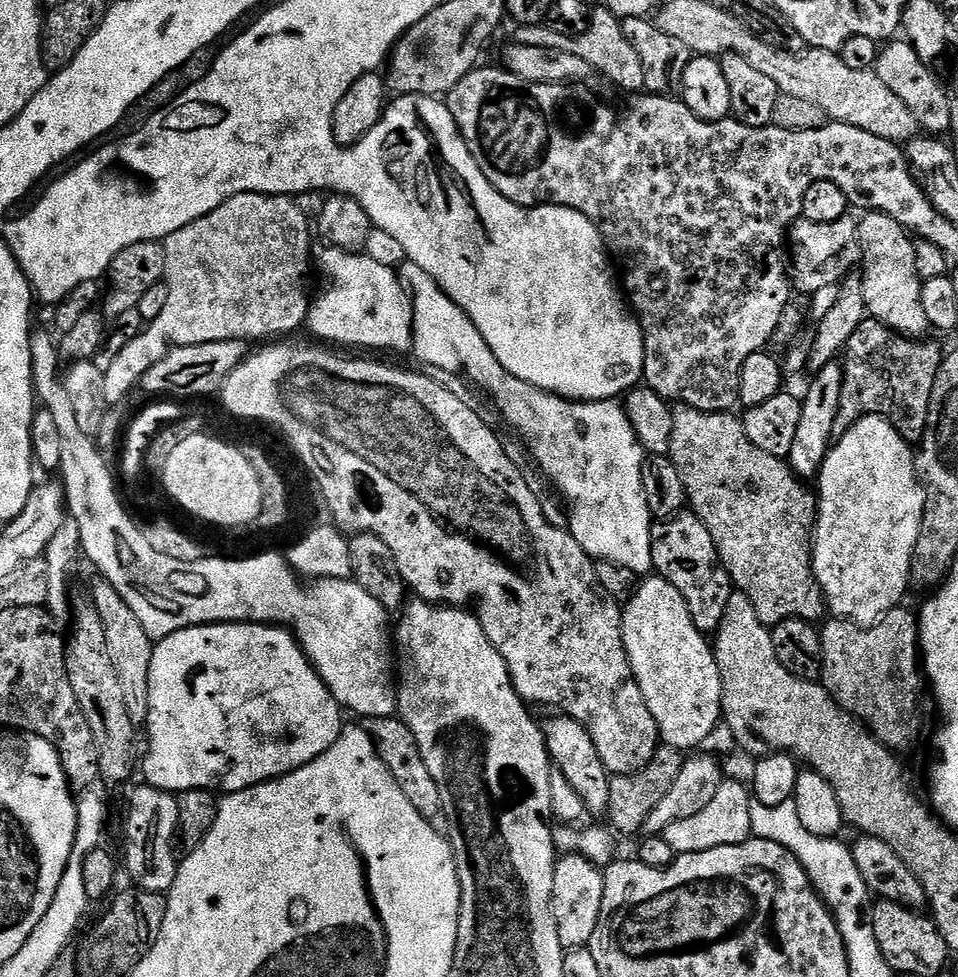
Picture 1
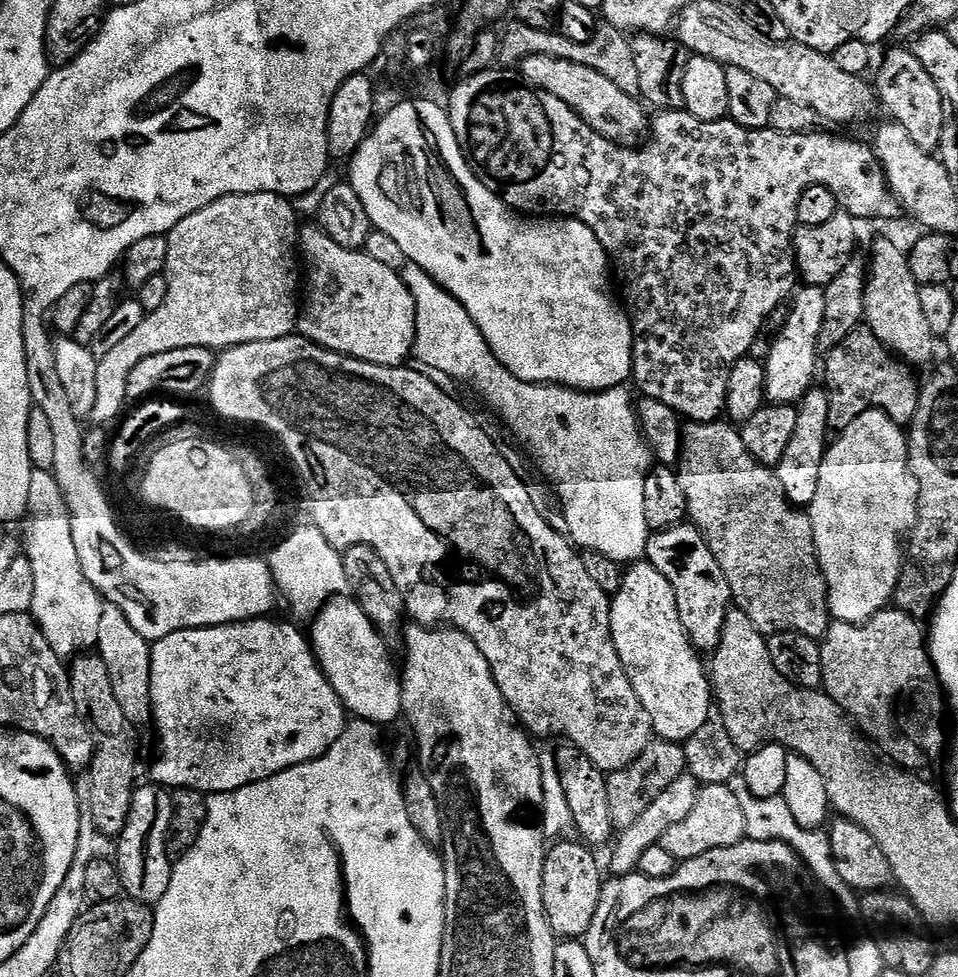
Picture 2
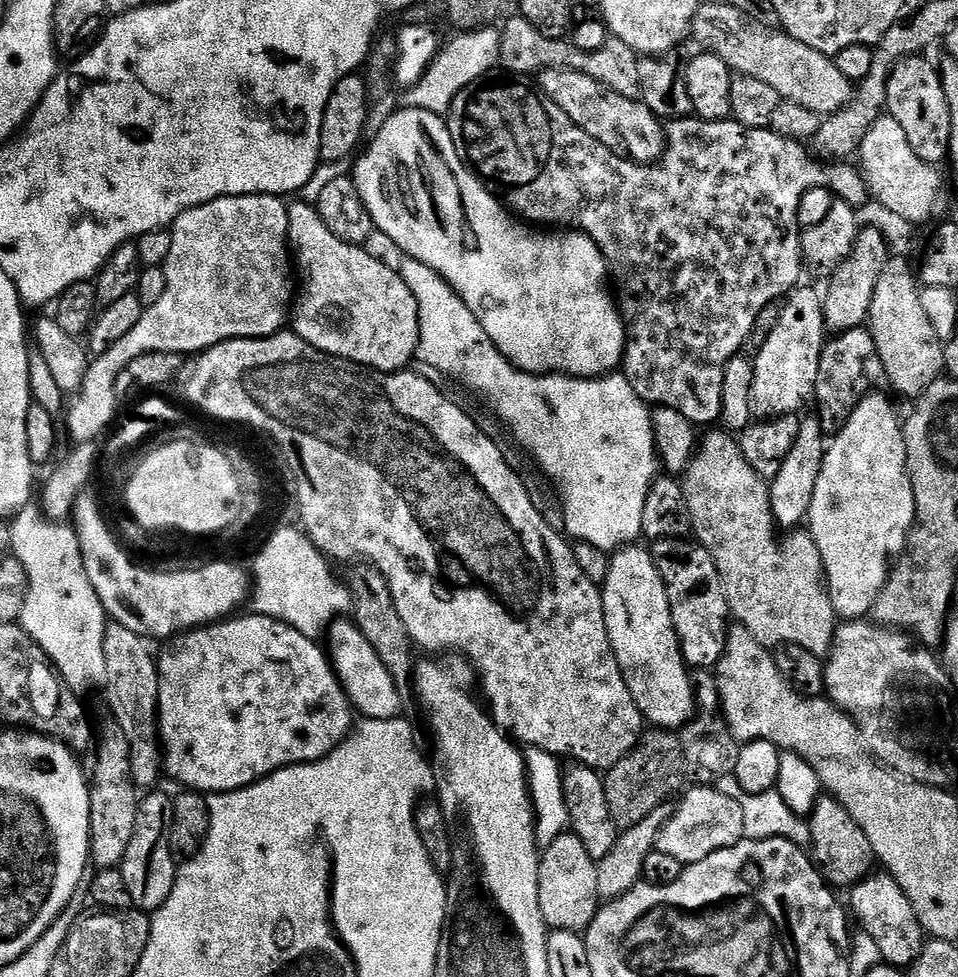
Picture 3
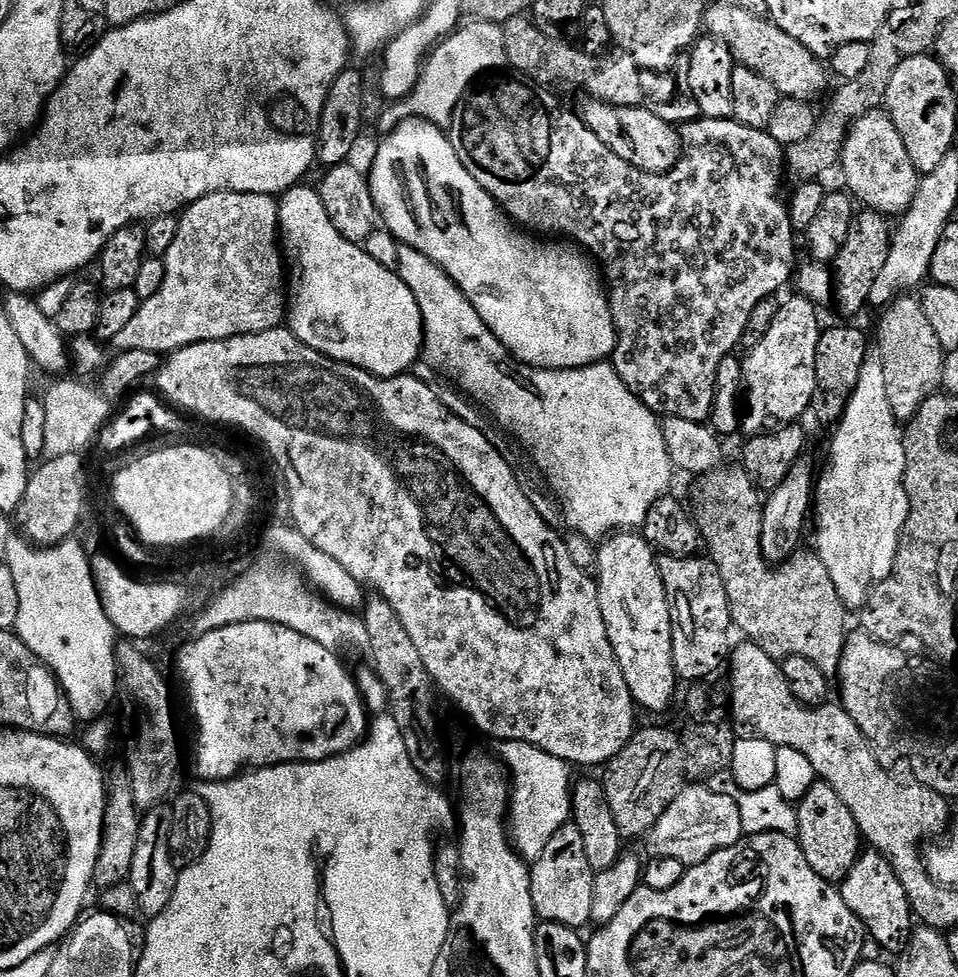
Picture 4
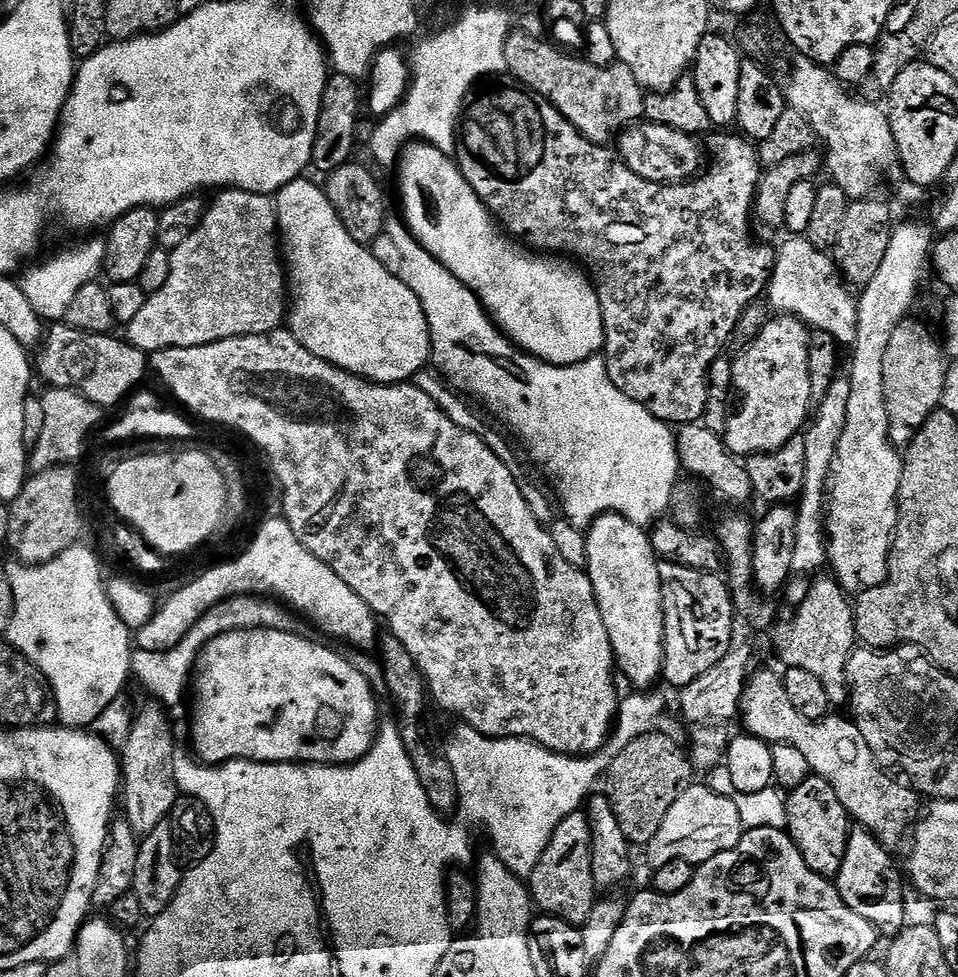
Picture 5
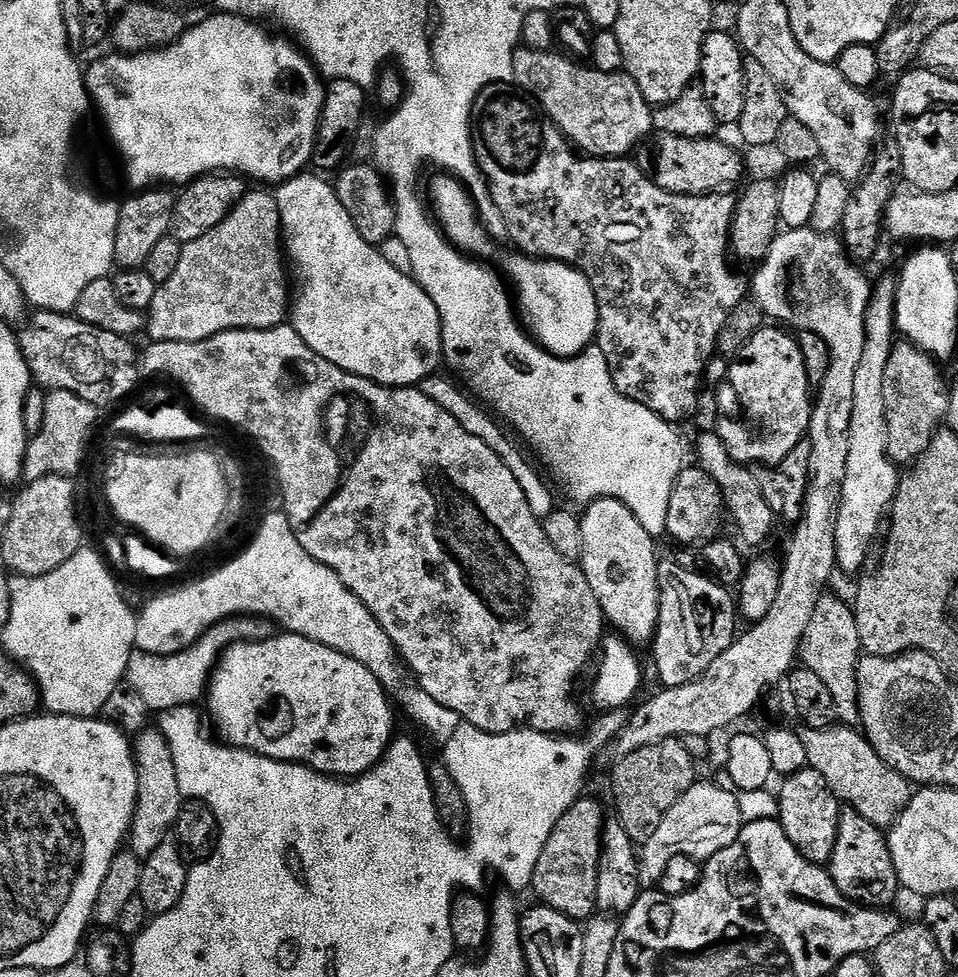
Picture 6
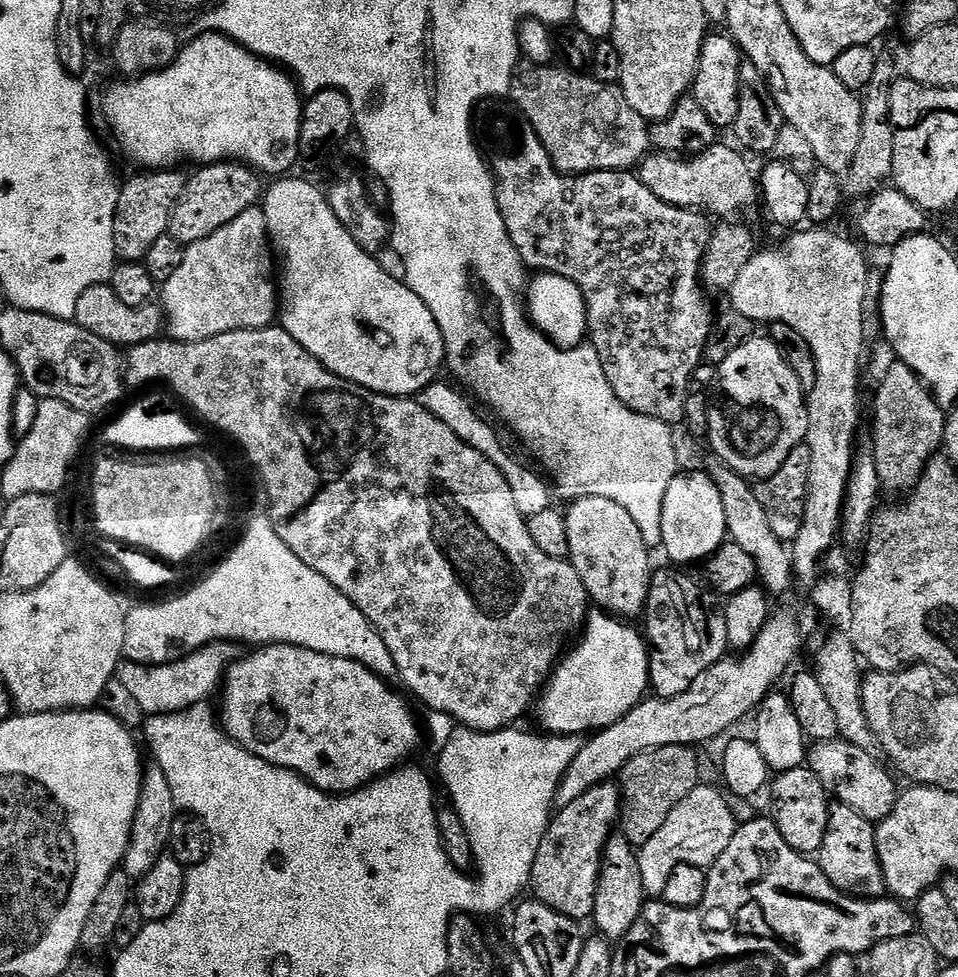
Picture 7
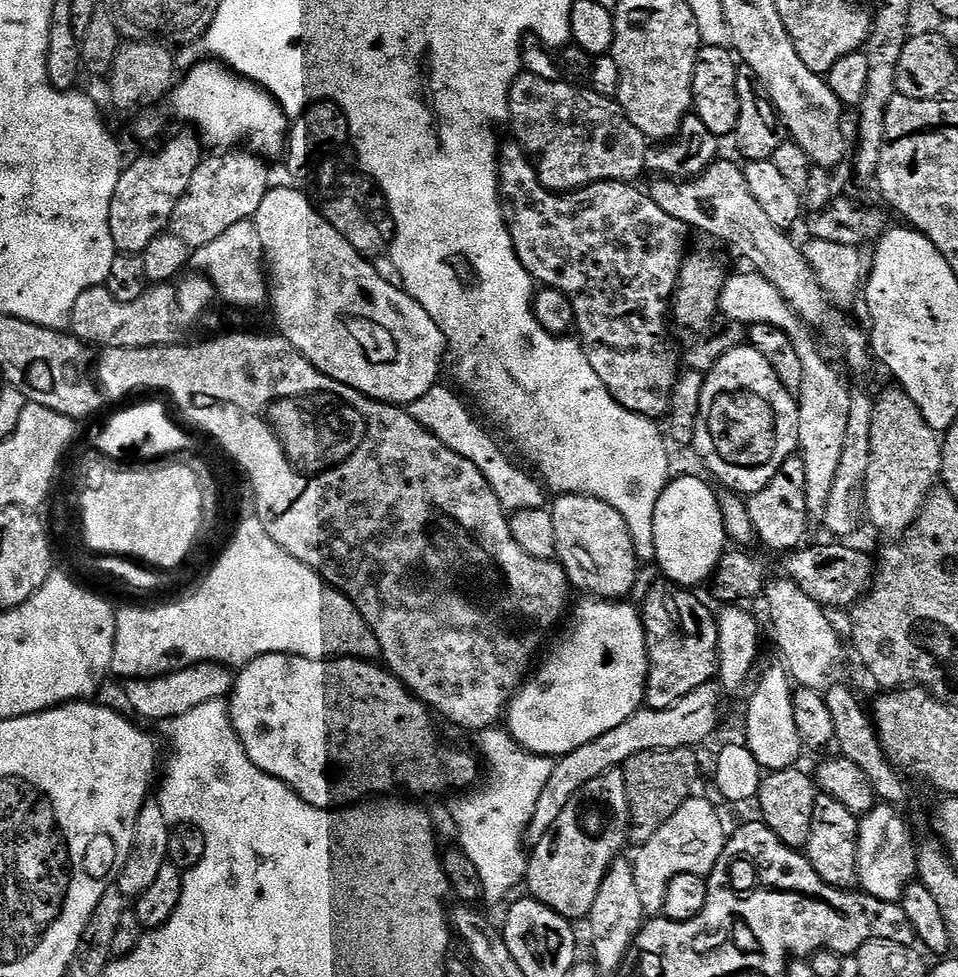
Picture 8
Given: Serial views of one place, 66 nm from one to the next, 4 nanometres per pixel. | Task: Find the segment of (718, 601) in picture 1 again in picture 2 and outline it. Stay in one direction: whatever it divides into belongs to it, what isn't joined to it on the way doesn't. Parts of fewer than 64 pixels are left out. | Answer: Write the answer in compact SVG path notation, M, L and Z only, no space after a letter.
M691 522L653 531L648 538L646 560L661 572L670 586L674 586L678 618L682 618L682 626L696 651L701 654L715 652L733 599L726 574L722 574L722 566L718 566L718 558L714 558L704 535Z

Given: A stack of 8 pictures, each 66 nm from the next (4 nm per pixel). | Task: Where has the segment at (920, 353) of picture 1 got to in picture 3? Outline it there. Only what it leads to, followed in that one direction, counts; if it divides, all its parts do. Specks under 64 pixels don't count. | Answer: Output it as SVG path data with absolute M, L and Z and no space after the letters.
M858 327L840 335L833 335L825 343L818 362L818 378L814 393L815 413L825 434L841 432L850 414L860 405L861 399L881 383L885 383L884 367L878 358L876 343L867 327Z

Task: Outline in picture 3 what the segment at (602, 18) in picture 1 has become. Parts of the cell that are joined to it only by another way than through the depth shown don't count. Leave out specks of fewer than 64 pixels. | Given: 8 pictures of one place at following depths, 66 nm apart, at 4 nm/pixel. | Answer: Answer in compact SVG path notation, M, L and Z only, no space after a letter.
M519 14L503 21L499 33L500 64L505 73L533 72L533 74L539 74L545 68L569 68L602 82L607 88L612 88L623 96L636 98L640 95L640 83L638 82L640 56L630 46L626 46L626 42L608 38L596 52L587 52L576 48L576 45L567 39L546 38L546 34L539 32L525 16Z

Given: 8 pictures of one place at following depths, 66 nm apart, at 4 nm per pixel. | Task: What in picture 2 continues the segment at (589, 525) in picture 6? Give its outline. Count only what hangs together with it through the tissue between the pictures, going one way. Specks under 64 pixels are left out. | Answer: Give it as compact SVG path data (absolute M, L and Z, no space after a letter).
M636 562L625 571L622 586L611 597L611 601L610 626L614 646L630 678L630 686L634 686L634 694L638 694L646 714L650 714L653 733L661 740L689 740L708 722L708 715L714 708L714 689L709 669L705 661L704 664L700 661L703 660L701 653L690 642L688 632L682 626L682 618L678 618L674 586L670 586L670 582L666 582L666 578L652 564Z

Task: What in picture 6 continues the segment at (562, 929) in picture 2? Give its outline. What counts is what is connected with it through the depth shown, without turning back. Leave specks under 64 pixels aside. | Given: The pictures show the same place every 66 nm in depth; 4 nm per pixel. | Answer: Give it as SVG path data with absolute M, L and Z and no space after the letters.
M577 800L566 814L562 814L558 826L554 826L546 846L542 848L542 858L538 858L538 866L534 866L531 891L536 892L540 899L537 901L577 922L587 921L597 911L596 866L600 850L594 843L600 838L598 828L603 816L598 801Z

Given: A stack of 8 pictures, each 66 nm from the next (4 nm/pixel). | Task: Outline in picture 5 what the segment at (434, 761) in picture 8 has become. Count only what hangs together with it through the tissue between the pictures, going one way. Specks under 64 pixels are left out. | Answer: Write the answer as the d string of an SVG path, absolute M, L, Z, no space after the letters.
M240 629L237 632L224 633L214 638L202 649L196 660L194 669L194 688L196 684L196 725L192 728L192 744L203 763L211 766L226 764L229 760L255 760L257 764L326 764L339 766L353 764L360 760L372 748L376 741L378 719L376 720L376 696L374 688L368 680L355 668L351 659L343 660L336 652L307 640L304 636L296 636L295 631L282 629Z

